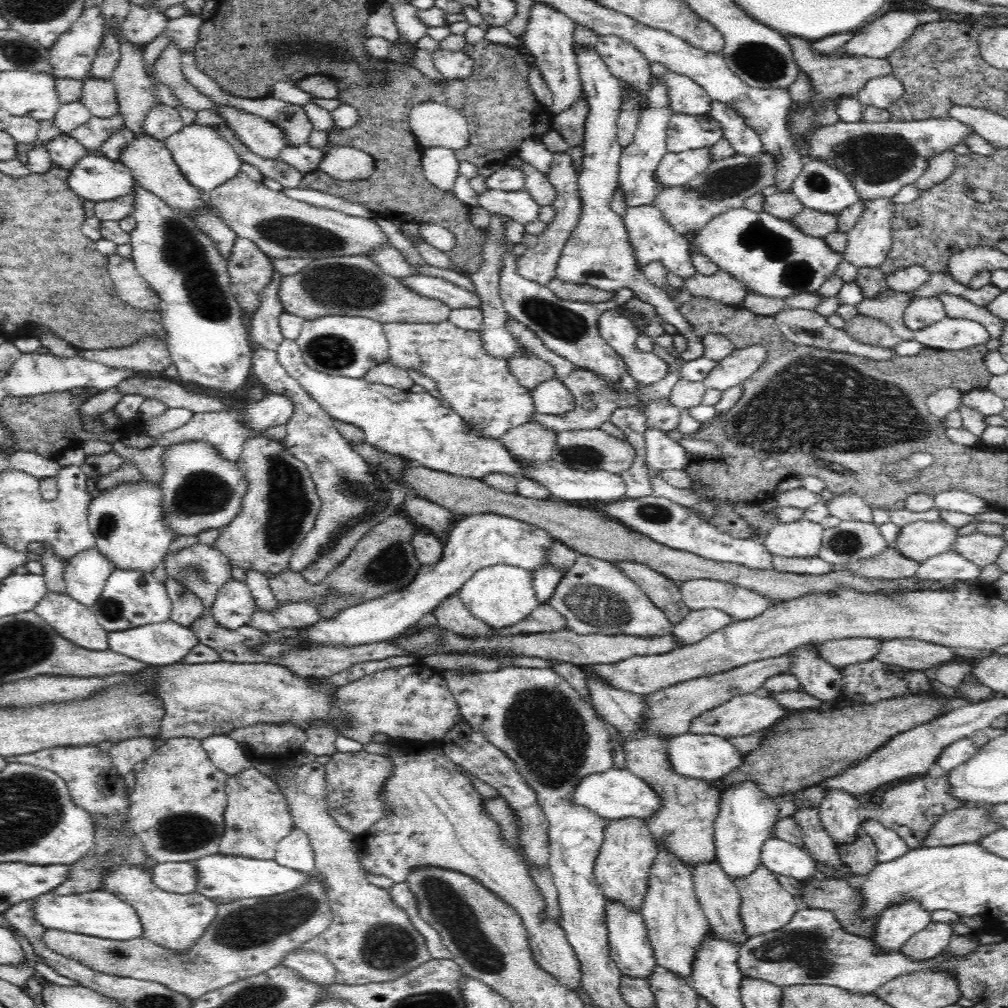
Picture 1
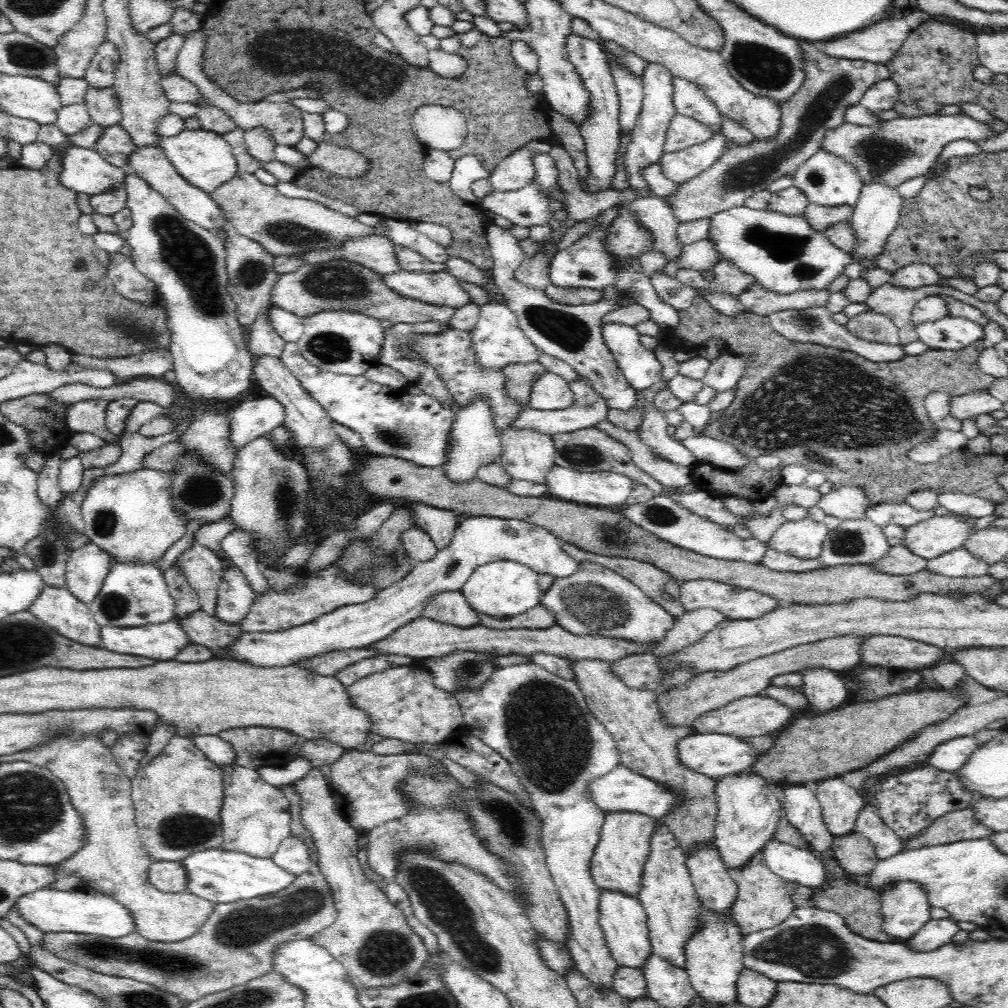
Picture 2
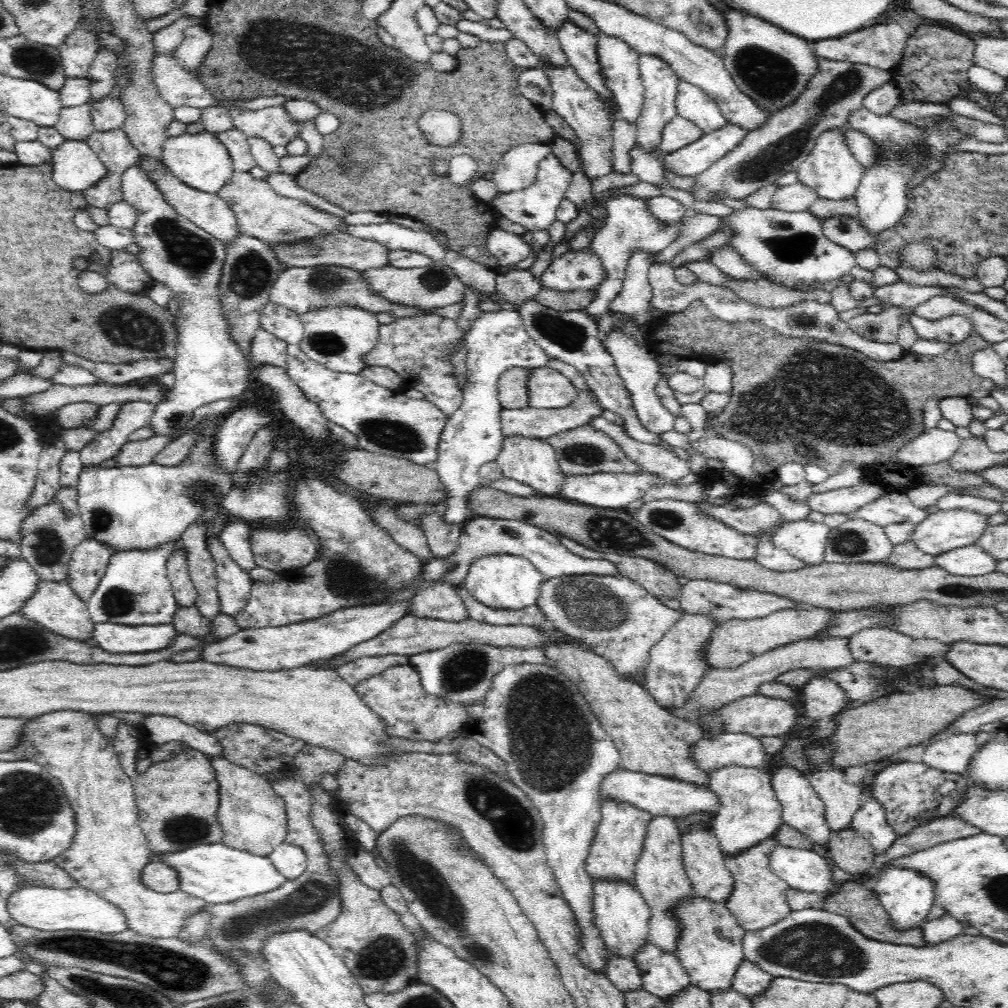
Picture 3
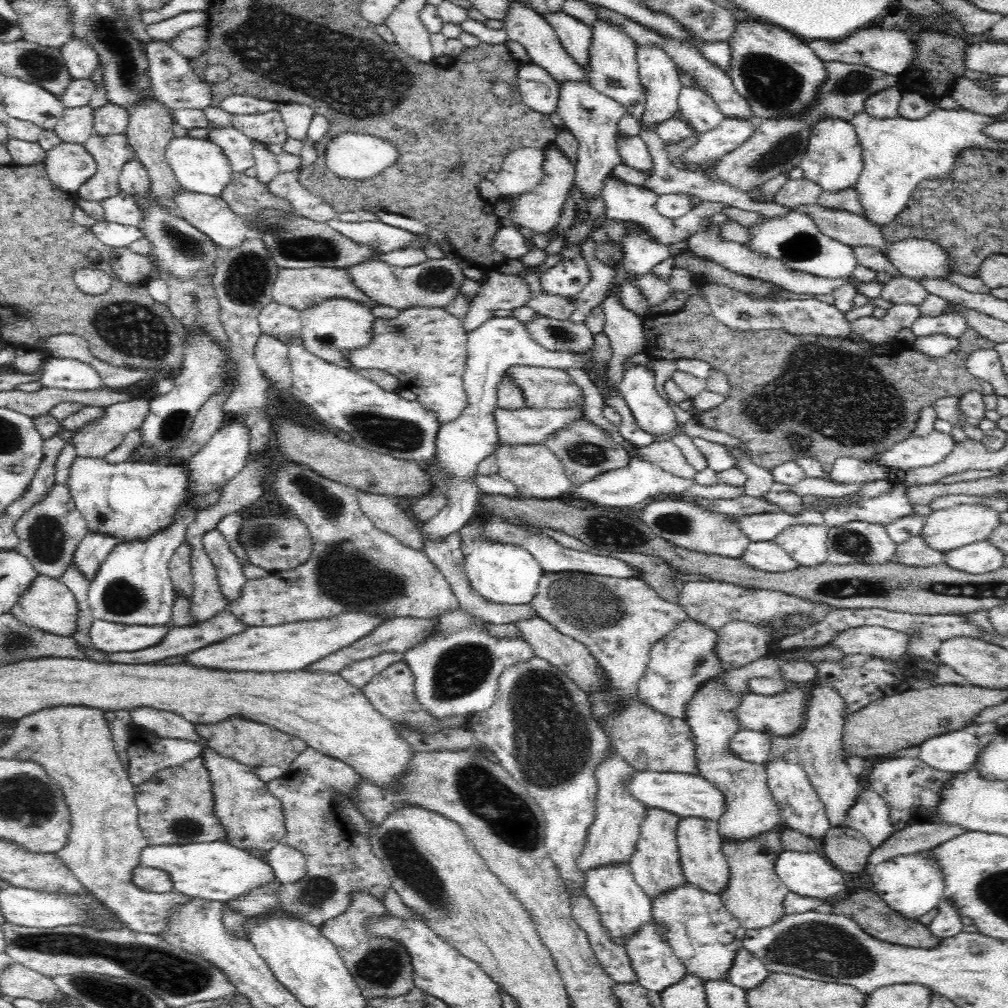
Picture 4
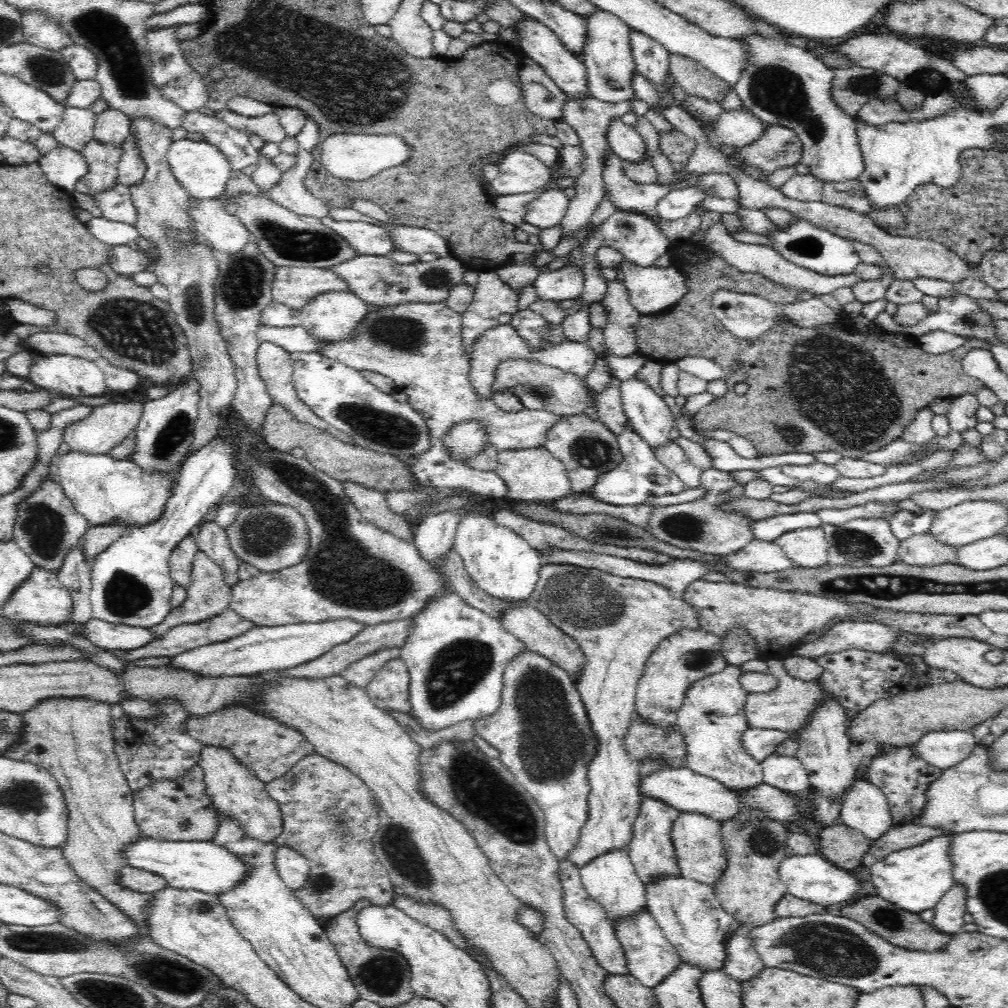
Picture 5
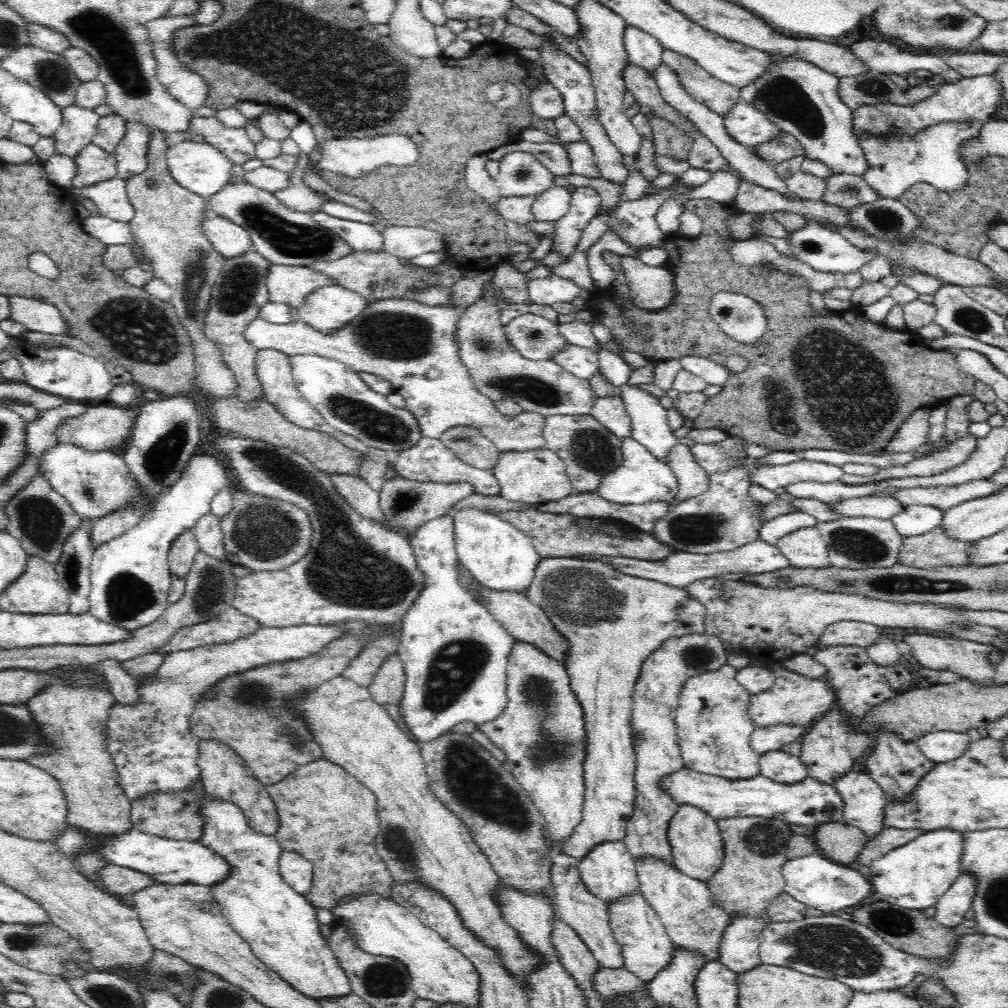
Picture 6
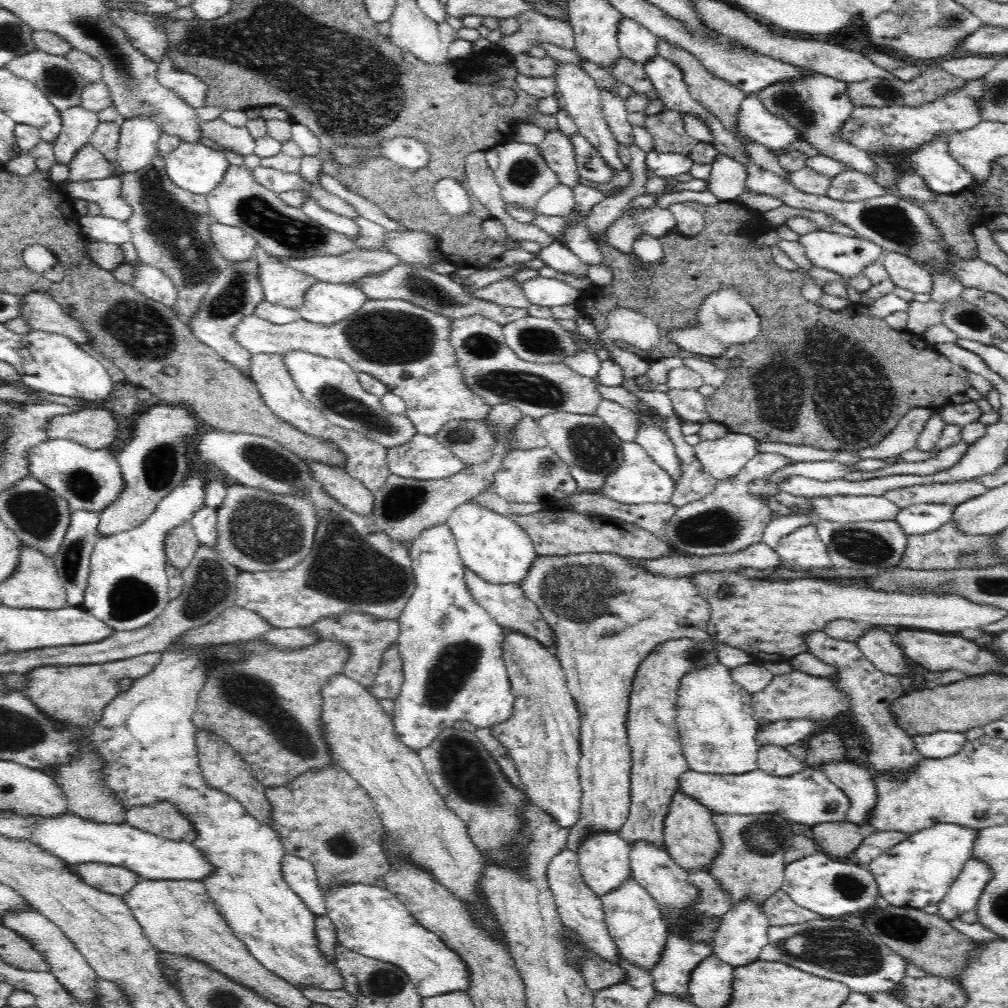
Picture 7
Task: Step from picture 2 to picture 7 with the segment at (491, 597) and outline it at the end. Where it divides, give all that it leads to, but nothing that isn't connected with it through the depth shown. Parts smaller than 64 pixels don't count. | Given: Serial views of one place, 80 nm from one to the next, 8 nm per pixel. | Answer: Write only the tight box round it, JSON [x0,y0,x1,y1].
[447,504,539,584]

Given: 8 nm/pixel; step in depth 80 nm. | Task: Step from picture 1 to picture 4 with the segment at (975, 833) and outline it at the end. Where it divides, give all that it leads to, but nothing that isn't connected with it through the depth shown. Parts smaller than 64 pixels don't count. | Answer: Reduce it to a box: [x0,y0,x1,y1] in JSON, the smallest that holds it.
[866,822,966,874]

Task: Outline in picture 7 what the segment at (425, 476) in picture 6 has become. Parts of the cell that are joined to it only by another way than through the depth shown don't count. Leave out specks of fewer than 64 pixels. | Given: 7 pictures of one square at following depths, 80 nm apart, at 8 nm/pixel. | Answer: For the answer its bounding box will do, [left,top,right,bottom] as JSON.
[386,433,468,480]

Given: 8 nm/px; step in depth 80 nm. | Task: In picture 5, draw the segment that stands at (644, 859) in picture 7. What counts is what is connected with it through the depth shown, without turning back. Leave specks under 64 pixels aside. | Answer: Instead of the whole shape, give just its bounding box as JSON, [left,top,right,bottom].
[645,875,741,972]

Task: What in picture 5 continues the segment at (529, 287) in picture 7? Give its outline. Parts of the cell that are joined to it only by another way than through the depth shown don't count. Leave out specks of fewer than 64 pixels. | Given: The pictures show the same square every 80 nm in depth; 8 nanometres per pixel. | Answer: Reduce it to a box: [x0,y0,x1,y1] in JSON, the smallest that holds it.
[533,267,585,301]

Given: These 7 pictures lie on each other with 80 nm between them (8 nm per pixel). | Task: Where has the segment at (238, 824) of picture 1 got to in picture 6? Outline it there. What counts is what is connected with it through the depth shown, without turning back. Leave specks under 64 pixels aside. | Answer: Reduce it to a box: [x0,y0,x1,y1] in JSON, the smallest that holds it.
[197,739,281,835]

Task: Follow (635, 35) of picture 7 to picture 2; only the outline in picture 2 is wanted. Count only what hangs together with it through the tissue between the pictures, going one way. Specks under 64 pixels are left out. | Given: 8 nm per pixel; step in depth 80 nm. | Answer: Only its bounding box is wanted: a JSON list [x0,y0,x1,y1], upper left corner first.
[624,61,677,198]

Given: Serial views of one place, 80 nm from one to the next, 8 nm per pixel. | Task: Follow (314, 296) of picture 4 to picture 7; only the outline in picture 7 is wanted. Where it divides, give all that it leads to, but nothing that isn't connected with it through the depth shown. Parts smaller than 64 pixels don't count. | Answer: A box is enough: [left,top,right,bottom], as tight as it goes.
[258,260,320,309]

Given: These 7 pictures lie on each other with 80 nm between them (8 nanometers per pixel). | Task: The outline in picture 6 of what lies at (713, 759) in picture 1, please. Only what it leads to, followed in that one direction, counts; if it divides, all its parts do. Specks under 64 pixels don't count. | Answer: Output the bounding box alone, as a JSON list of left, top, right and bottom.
[750,724,809,756]

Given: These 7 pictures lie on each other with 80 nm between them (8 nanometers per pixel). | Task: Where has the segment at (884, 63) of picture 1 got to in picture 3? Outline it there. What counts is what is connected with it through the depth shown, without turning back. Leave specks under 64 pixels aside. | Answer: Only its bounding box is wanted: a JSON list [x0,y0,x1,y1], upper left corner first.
[690,57,893,203]

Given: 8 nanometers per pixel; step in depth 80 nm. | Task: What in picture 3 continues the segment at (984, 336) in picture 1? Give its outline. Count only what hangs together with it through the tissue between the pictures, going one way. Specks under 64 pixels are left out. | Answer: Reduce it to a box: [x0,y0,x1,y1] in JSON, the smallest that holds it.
[909,317,975,346]

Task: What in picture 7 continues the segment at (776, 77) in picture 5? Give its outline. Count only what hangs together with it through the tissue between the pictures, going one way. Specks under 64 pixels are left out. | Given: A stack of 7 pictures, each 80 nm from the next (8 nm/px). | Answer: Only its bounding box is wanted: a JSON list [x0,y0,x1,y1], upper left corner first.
[752,70,876,178]

